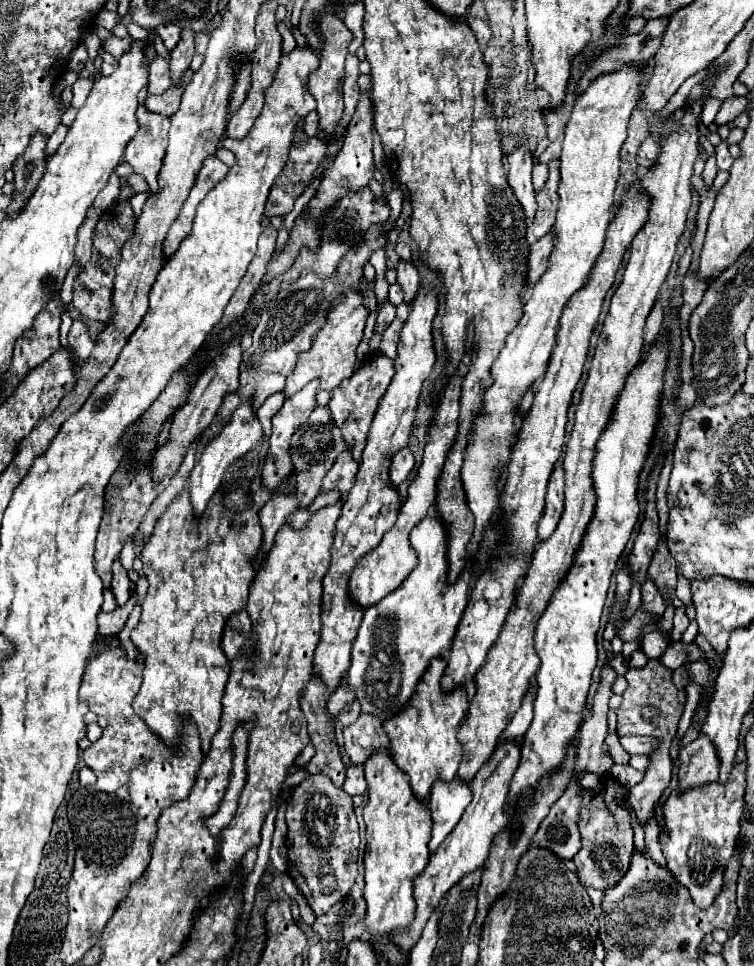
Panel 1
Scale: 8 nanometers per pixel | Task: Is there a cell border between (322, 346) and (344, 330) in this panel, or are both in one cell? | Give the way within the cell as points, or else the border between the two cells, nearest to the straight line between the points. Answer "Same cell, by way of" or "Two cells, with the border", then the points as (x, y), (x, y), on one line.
Same cell, by way of (333, 342)

